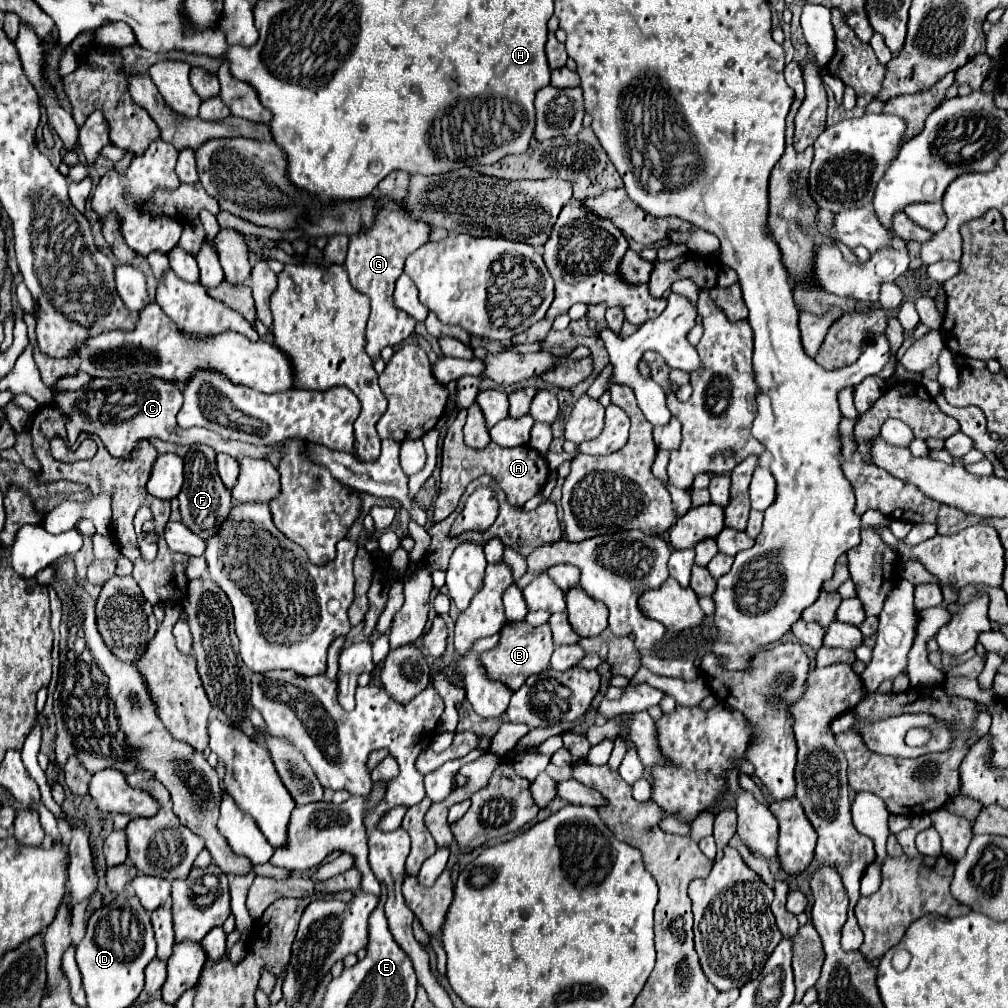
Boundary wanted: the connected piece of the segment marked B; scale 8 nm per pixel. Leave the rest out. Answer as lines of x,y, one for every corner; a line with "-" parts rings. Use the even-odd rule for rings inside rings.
511,622
511,624
505,624
501,630
499,648
483,654
483,662
485,662
487,674
491,674
495,680
501,680
515,692
525,684
529,676
545,672
549,668
549,658
553,650
555,650
555,642
551,638
551,630
547,628
547,624
533,628
527,622

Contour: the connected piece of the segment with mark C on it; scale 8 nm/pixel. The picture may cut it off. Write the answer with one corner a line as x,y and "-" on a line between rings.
131,374
129,378
95,378
87,386
83,386
77,392
59,392
53,398
53,404
69,416
67,422
67,436
69,442
75,442
79,432
97,434
105,448
115,456
125,456
133,450
135,442
141,438
157,436
165,442
175,444
211,444
217,452
225,452
237,460
241,458
267,458
271,452
281,452
283,442
277,442
273,446
251,446
243,442
231,442
223,440
219,434
202,427
191,429
179,428
175,416
183,404
183,396
179,392
179,386
175,380
163,380
157,376
143,376
143,374

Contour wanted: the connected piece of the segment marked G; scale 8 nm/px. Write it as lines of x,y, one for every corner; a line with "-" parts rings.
399,170
391,172
377,186
379,198
383,196
383,208
379,210
375,226
369,232
349,238
349,250
345,258
349,280
359,292
371,298
371,316
367,322
367,354
371,356
371,360
379,358
385,346
395,346
407,340
415,328
415,320
393,304
393,284
403,272
405,258
427,242
431,228
423,222
409,220
401,212
401,200
407,194
407,180
409,180
407,172
399,172

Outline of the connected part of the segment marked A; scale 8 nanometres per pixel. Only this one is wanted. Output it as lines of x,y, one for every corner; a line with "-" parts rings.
459,410
457,418
449,424
447,428
447,436
443,442
443,468
441,468
441,484
439,484
439,496
435,502
435,512
433,512
433,520
441,522
445,520
459,504
459,498
463,496
467,484
483,474
489,474
497,480
499,488
507,494
507,502
511,506
523,506
529,498
533,498
535,494
541,492
541,488
545,486
547,478
549,478
549,466
547,460
523,446
523,448
501,448
495,442
491,442
487,448
483,450
471,450
465,446
463,442
463,424
465,424
465,410

